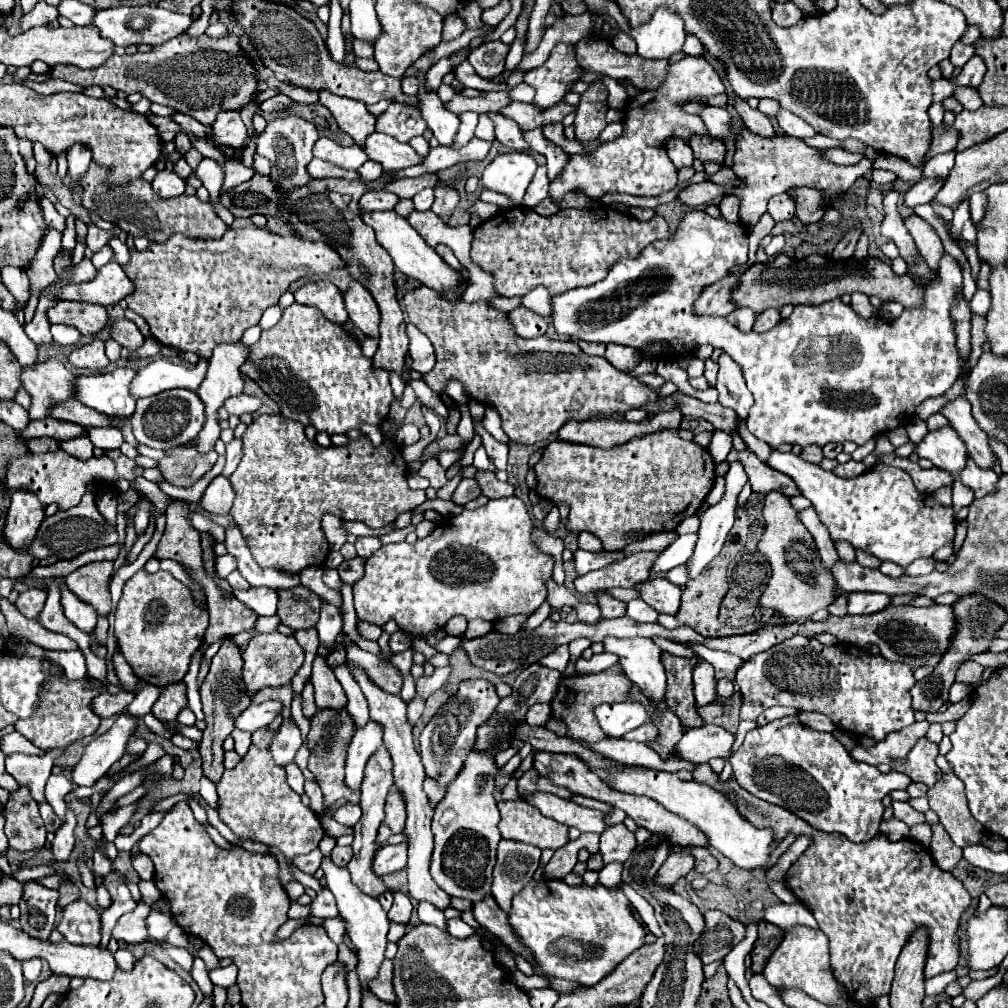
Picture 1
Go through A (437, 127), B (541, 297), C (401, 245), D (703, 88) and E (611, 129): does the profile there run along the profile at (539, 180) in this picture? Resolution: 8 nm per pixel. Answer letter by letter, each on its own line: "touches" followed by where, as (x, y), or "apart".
A: apart
B: apart
C: apart
D: touches (548, 188)
E: apart

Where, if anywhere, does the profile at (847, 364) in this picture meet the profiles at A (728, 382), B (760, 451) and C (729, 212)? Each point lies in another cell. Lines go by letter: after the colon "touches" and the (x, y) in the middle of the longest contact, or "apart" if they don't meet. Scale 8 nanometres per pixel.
A: touches (745, 384)
B: touches (758, 438)
C: touches (728, 220)

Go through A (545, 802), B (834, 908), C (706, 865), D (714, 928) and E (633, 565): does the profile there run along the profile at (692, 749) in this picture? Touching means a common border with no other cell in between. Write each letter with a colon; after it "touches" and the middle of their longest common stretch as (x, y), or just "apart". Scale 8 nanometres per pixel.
A: apart
B: touches (699, 763)
C: apart
D: apart
E: apart

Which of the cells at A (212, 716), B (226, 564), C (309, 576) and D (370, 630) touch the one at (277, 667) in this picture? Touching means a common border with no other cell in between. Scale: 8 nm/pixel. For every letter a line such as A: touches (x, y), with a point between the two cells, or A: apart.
A: touches (240, 677)
B: apart
C: apart
D: apart

